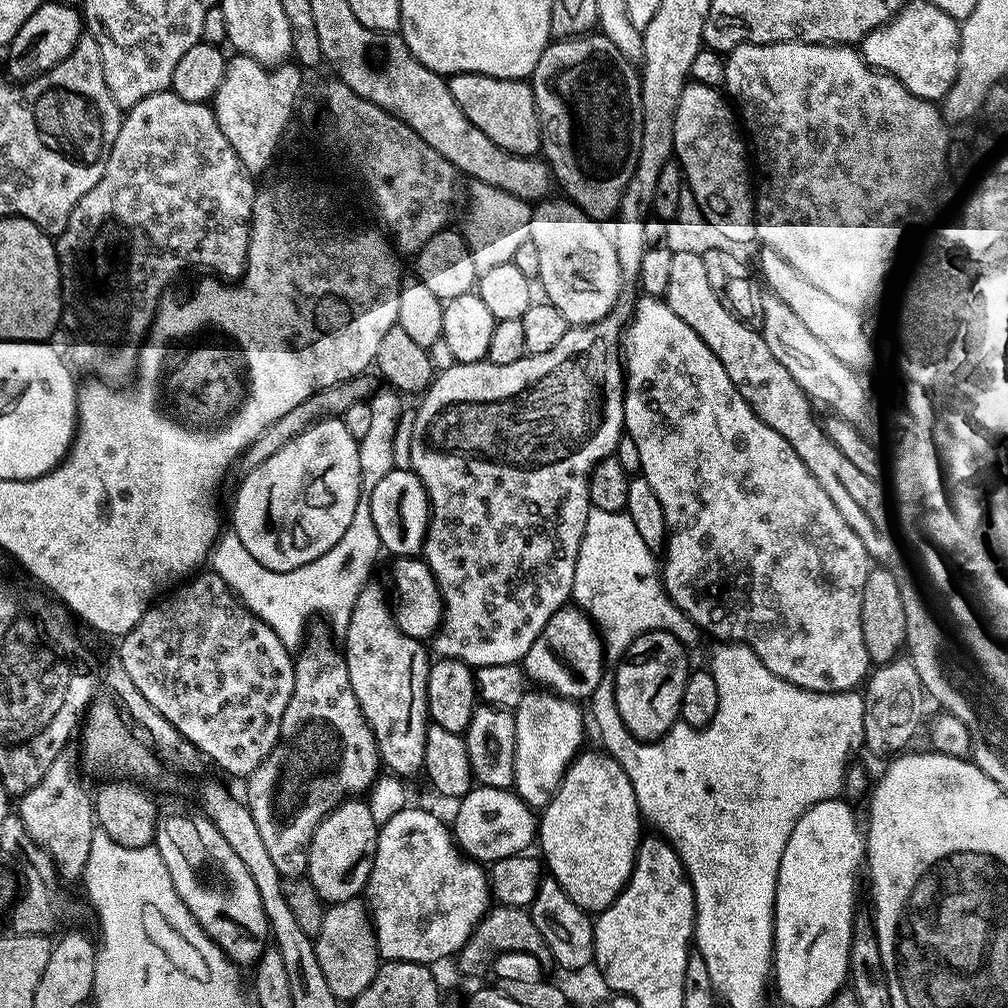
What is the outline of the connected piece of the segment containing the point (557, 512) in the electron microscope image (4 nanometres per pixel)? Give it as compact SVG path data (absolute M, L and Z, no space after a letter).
M617 306L608 315L593 324L569 327L562 339L550 350L533 356L525 354L518 362L498 366L481 362L479 364L458 364L453 362L443 369L423 393L420 408L415 409L414 430L410 438L410 468L422 482L428 495L430 515L428 529L424 535L422 559L430 566L436 584L440 587L440 601L444 604L444 616L435 635L431 637L430 648L439 659L454 658L466 662L472 669L482 666L520 664L526 650L534 646L534 638L542 634L546 622L554 618L559 608L572 600L574 566L578 562L578 550L586 530L590 505L588 502L588 479L602 458L613 455L617 442L624 431L624 370L622 367L622 333L626 327L626 312Z

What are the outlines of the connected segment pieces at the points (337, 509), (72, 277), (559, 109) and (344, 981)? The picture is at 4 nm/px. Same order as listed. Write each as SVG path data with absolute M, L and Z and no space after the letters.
M321 418L315 424L309 424L305 432L290 438L278 454L270 454L262 466L239 481L240 489L232 504L230 528L255 560L271 572L294 570L326 554L326 550L346 534L346 526L350 526L350 518L354 518L354 506L358 506L362 498L359 449L358 441L350 438L350 430L346 430L343 419Z
M171 90L150 94L150 98L142 98L133 108L123 113L118 138L114 138L114 146L110 150L110 158L106 162L106 170L102 170L102 178L98 178L98 186L90 190L90 194L82 194L78 206L70 214L70 222L66 222L66 230L55 241L56 257L60 260L60 286L62 289L62 324L77 336L76 345L72 348L70 360L77 369L88 372L89 377L101 380L103 384L124 386L128 379L138 372L141 347L151 329L152 318L156 307L162 303L162 295L168 283L183 268L209 268L212 276L223 278L228 282L236 282L243 277L244 268L248 265L248 239L252 229L252 207L256 197L257 185L252 185L253 177L242 166L238 154L234 154L234 146L226 142L226 134L216 121L216 114L207 103L186 102L186 98L178 98Z
M585 34L583 36L566 36L556 38L548 45L548 49L538 58L538 66L533 70L530 77L534 102L536 103L536 117L540 123L540 146L543 159L546 161L555 183L560 184L560 188L565 197L576 207L585 212L591 220L608 222L615 217L616 208L620 205L622 194L630 182L630 174L636 165L636 155L640 145L640 123L642 122L642 110L640 109L640 77L633 61L623 56L614 43L610 42L601 34Z
M357 898L338 902L325 911L322 918L322 930L314 937L318 966L322 966L322 974L326 974L326 982L330 985L330 994L334 994L341 1002L351 1002L374 982L376 971L382 963L380 951L376 945L376 931L372 929L372 918L368 905Z

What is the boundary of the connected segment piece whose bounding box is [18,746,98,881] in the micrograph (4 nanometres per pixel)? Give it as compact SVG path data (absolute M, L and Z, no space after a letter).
M69 746L60 751L50 770L46 770L46 778L19 797L18 814L26 826L26 832L56 865L57 873L63 879L65 876L68 880L79 881L84 875L86 858L90 858L90 838L94 838L98 825L94 796L90 788L88 792L87 786L80 781L80 772L76 769L78 752L74 748Z

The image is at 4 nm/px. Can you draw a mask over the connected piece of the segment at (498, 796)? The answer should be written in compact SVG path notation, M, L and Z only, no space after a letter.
M473 786L465 796L459 797L457 804L460 805L456 808L456 817L450 820L452 838L469 860L477 861L484 866L490 866L495 860L527 853L531 849L528 848L531 844L533 847L538 836L538 816L526 802L522 802L522 798L516 795L515 791L507 788Z

